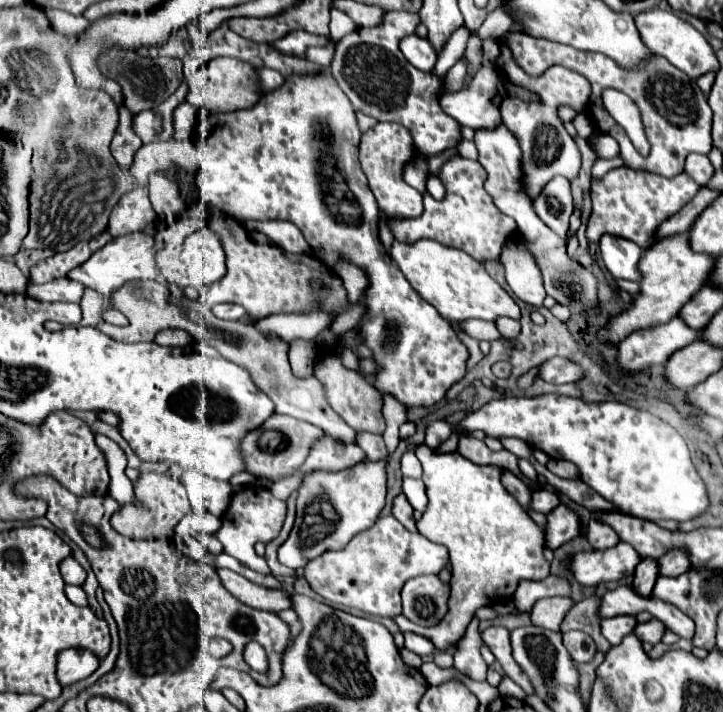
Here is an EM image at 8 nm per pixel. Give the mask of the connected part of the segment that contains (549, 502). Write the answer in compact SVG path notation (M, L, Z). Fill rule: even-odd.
M539 489L539 491L535 491L533 493L533 499L531 499L531 509L535 509L535 511L539 511L539 513L549 513L549 511L553 511L557 505L561 503L561 499L559 499L559 495L555 493L555 491L549 491L549 489Z

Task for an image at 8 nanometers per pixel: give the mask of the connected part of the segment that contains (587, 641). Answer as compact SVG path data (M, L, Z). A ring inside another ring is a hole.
M581 631L563 633L563 645L565 645L565 649L569 651L569 655L575 663L587 663L597 653L593 639L587 633L581 633Z

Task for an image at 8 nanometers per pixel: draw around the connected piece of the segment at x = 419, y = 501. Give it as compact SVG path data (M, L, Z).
M405 477L403 479L403 493L407 497L407 501L411 503L413 509L417 511L425 511L425 505L427 505L427 495L425 495L425 485L421 479L409 479Z

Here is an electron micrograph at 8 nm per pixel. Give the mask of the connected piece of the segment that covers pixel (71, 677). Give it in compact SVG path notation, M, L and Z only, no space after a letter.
M63 649L57 655L57 679L63 687L89 677L97 667L99 659L89 649Z

